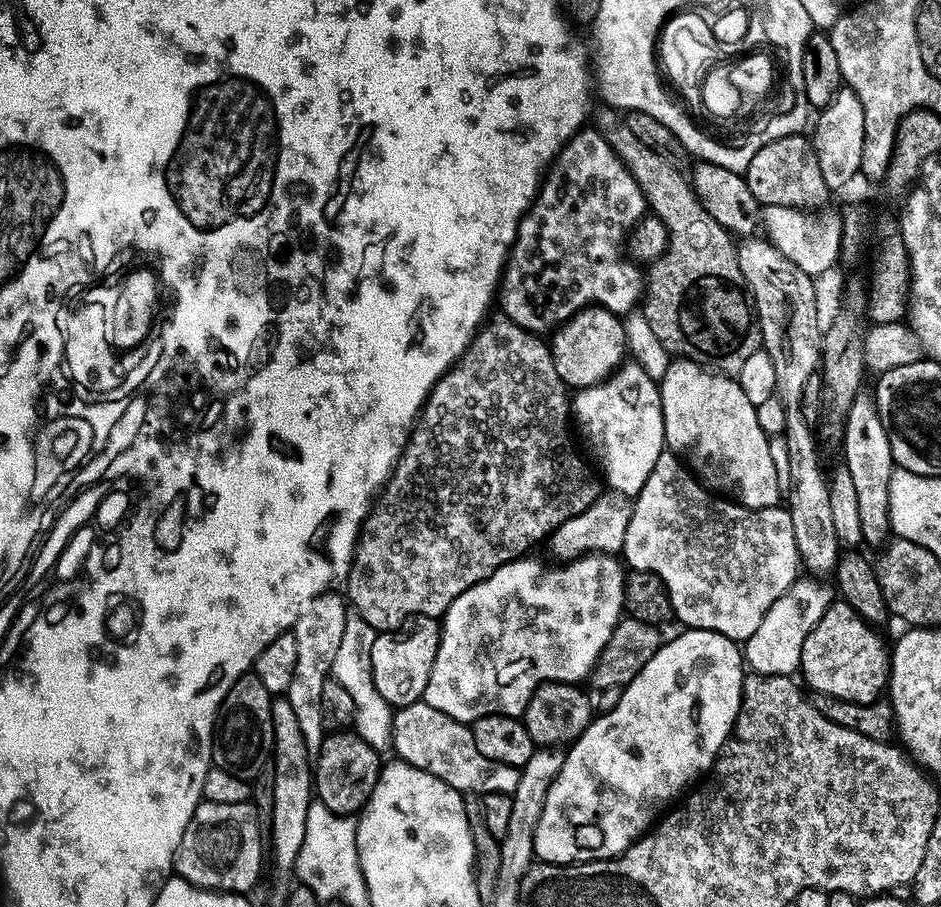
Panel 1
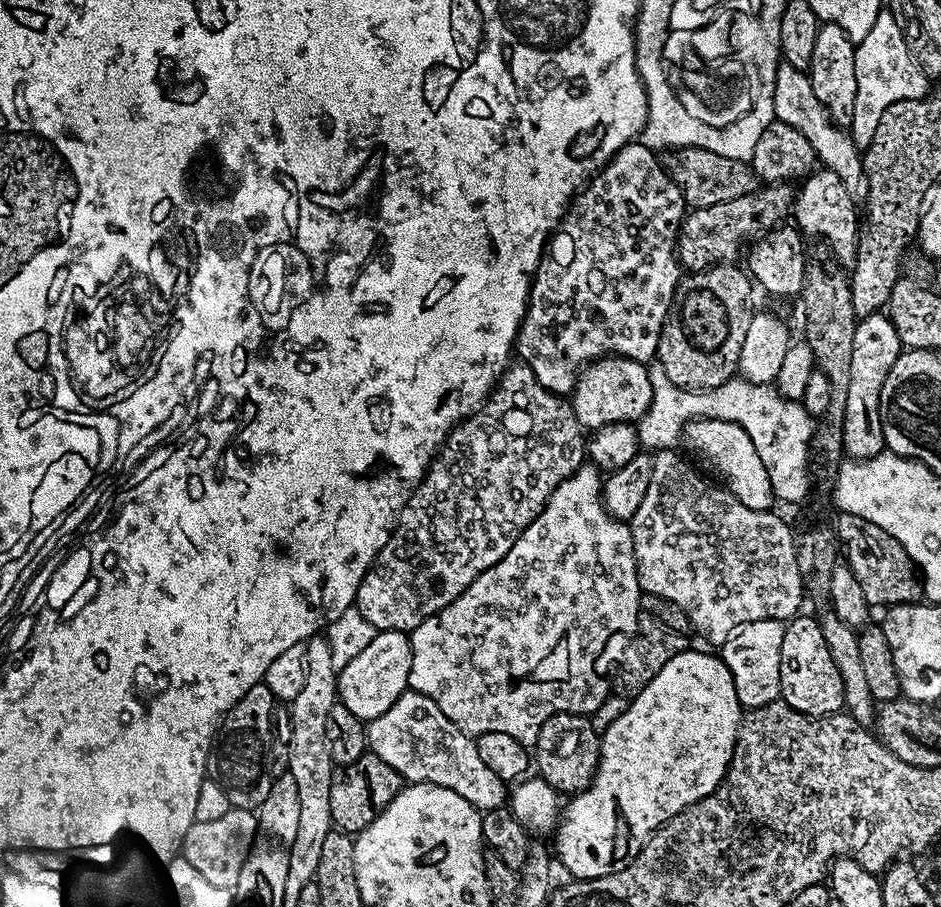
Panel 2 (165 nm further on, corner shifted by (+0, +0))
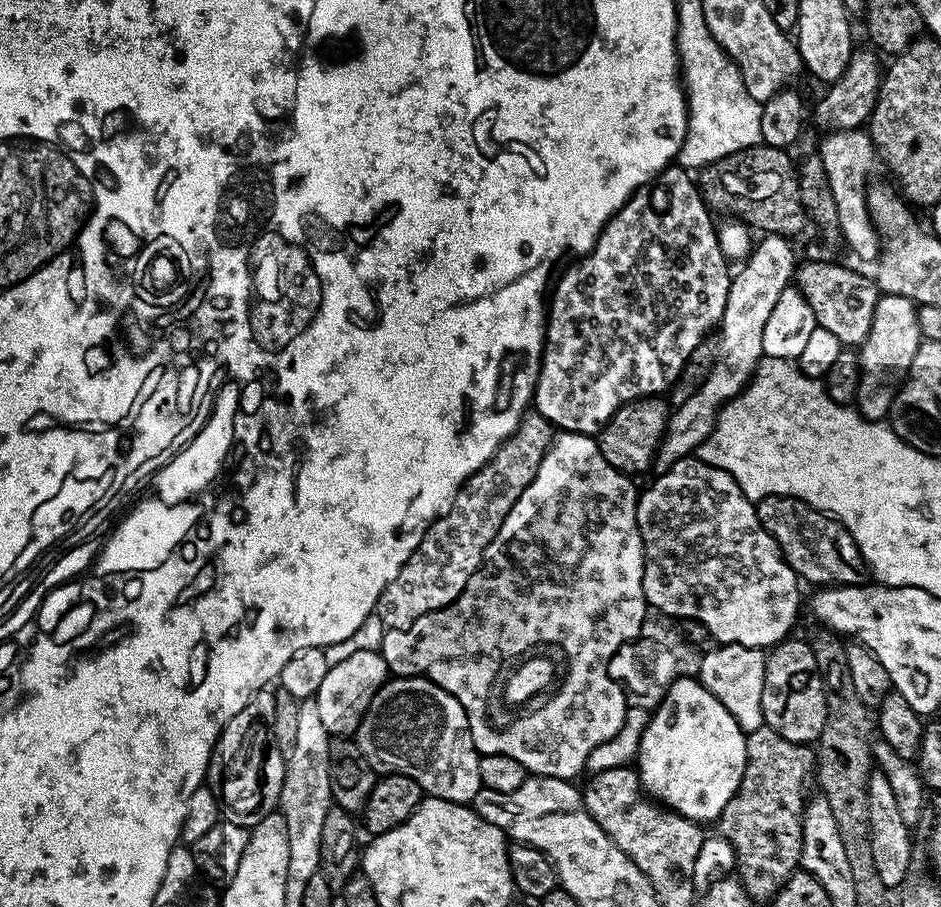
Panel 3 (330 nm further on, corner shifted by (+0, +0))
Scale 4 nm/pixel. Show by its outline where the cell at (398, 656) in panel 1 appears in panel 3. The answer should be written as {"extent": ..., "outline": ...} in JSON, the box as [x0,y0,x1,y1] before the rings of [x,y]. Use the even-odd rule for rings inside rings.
{"extent":[314,650,389,737],"outline":[[[358,650],[358,654],[350,654],[350,658],[345,658],[338,662],[338,666],[329,668],[314,697],[322,718],[322,726],[326,726],[329,737],[351,737],[366,714],[374,694],[378,694],[378,690],[388,683],[389,679],[388,667],[379,651]]]}

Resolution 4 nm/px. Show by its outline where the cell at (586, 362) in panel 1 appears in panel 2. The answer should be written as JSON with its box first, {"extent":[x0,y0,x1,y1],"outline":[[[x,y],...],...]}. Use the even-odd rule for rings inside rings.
{"extent":[570,356,652,430],"outline":[[[602,356],[599,360],[591,361],[576,379],[576,388],[570,393],[570,403],[574,414],[578,418],[580,427],[585,430],[605,428],[621,422],[639,422],[648,413],[651,401],[652,387],[648,364],[639,360],[631,360],[625,356]]]}

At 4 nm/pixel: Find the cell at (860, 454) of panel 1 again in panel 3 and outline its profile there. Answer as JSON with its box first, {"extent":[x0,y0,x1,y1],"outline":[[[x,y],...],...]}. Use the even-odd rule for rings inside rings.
{"extent":[855,294,921,422],"outline":[[[898,294],[881,295],[880,301],[874,306],[870,334],[858,348],[862,371],[860,393],[856,395],[855,403],[865,420],[880,422],[891,413],[894,384],[892,388],[892,380],[888,377],[888,371],[903,373],[907,370],[914,362],[914,354],[918,354],[921,339],[916,303]]]}

